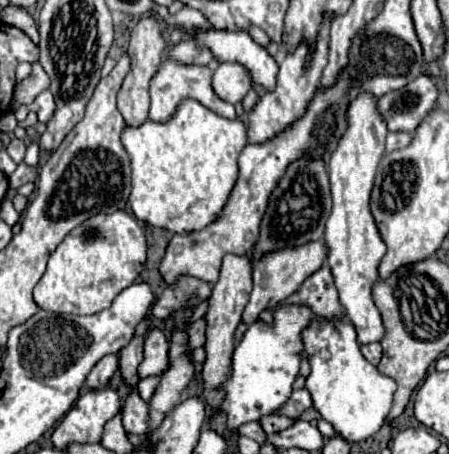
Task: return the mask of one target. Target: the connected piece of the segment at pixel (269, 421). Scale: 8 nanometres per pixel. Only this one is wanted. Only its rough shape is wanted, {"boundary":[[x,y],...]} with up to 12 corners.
{"boundary":[[264,415],[260,427],[266,433],[288,429],[294,419]]}

